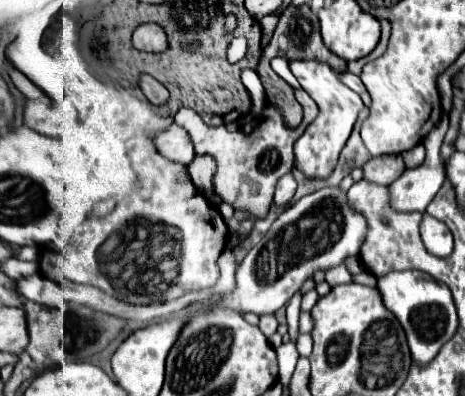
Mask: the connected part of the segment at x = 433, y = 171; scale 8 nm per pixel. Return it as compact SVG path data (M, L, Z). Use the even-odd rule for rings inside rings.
M444 114L439 120L439 124L429 132L429 134L423 139L422 144L426 150L425 162L413 170L405 170L403 176L399 176L391 186L391 204L395 210L401 210L401 212L409 212L409 210L419 210L419 212L425 212L425 208L429 206L429 202L435 198L435 194L439 192L443 180L445 180L445 166L441 162L441 156L439 156L439 148L441 148L441 142L443 142L443 136L446 135L449 129L449 116Z

